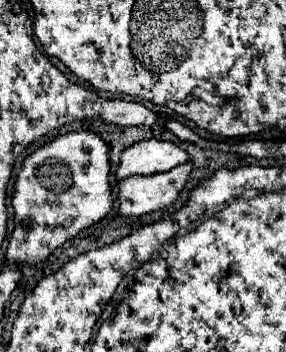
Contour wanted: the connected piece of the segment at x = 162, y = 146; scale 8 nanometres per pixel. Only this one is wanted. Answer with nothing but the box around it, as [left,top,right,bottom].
[116,138,188,178]

